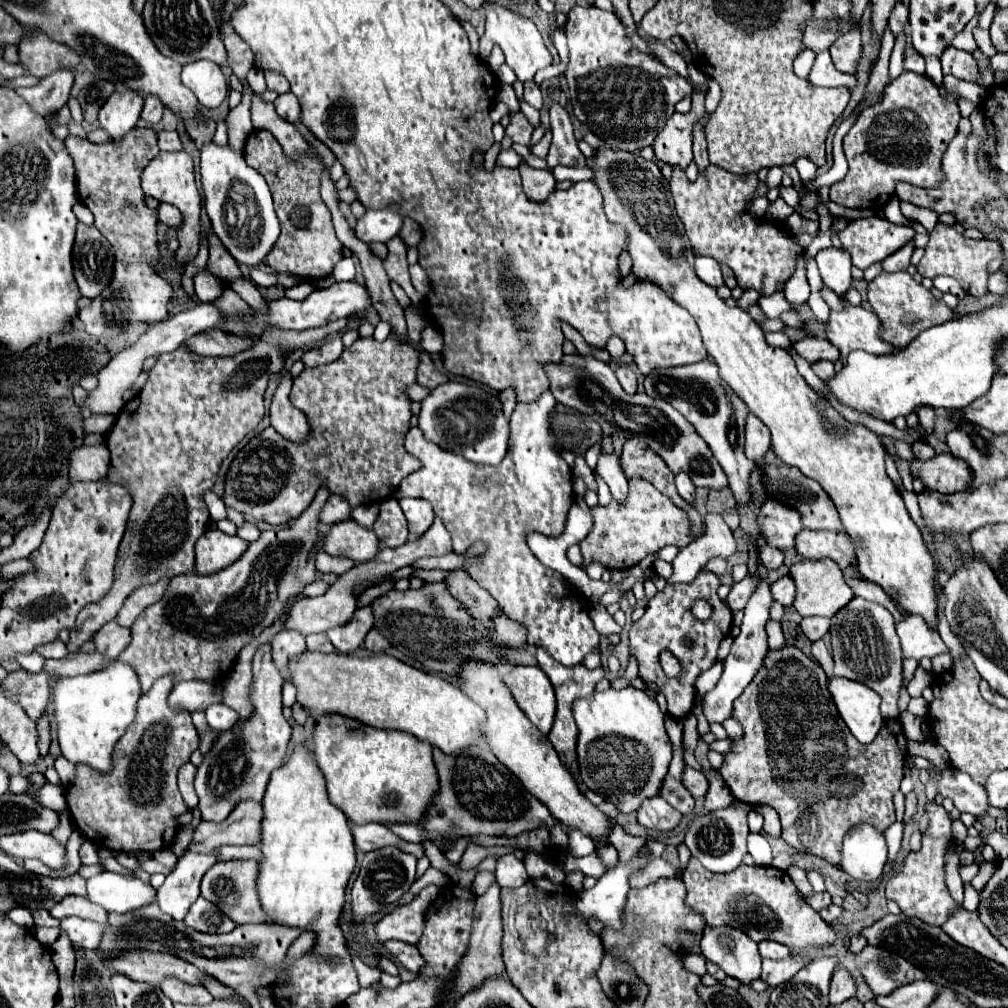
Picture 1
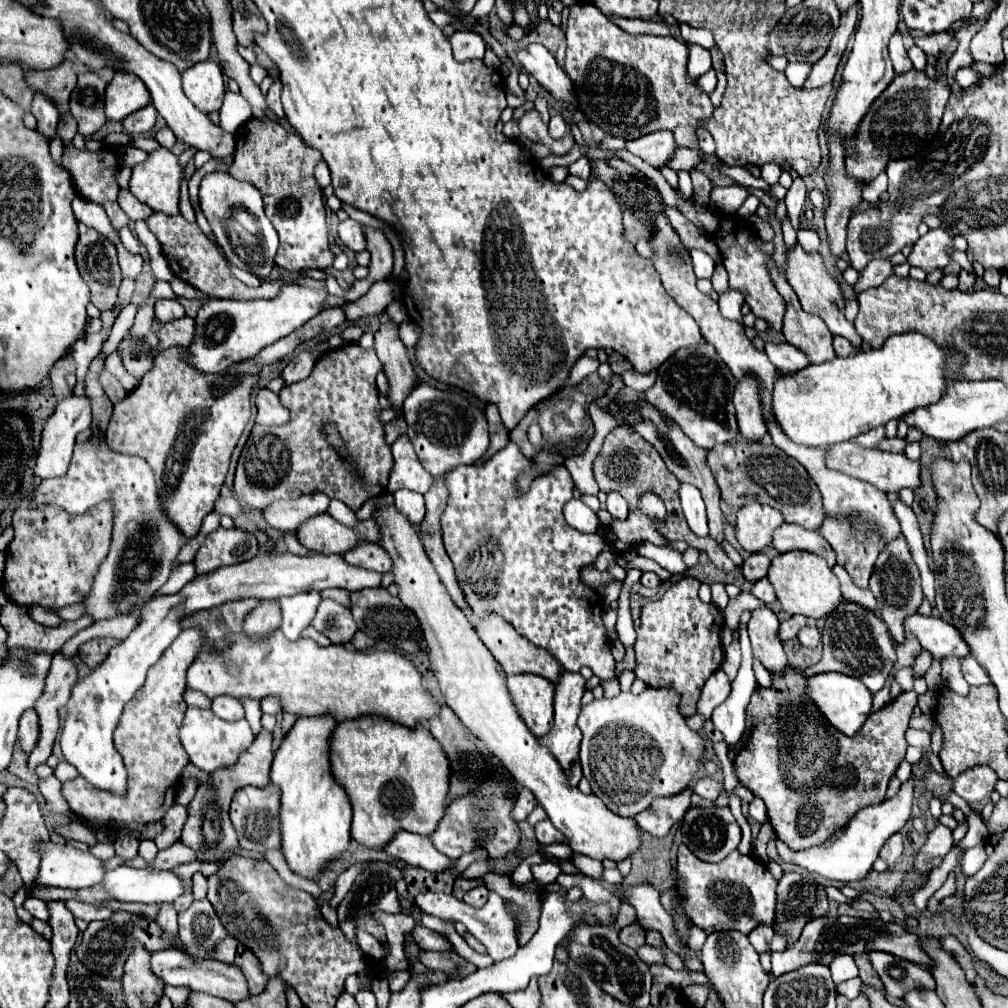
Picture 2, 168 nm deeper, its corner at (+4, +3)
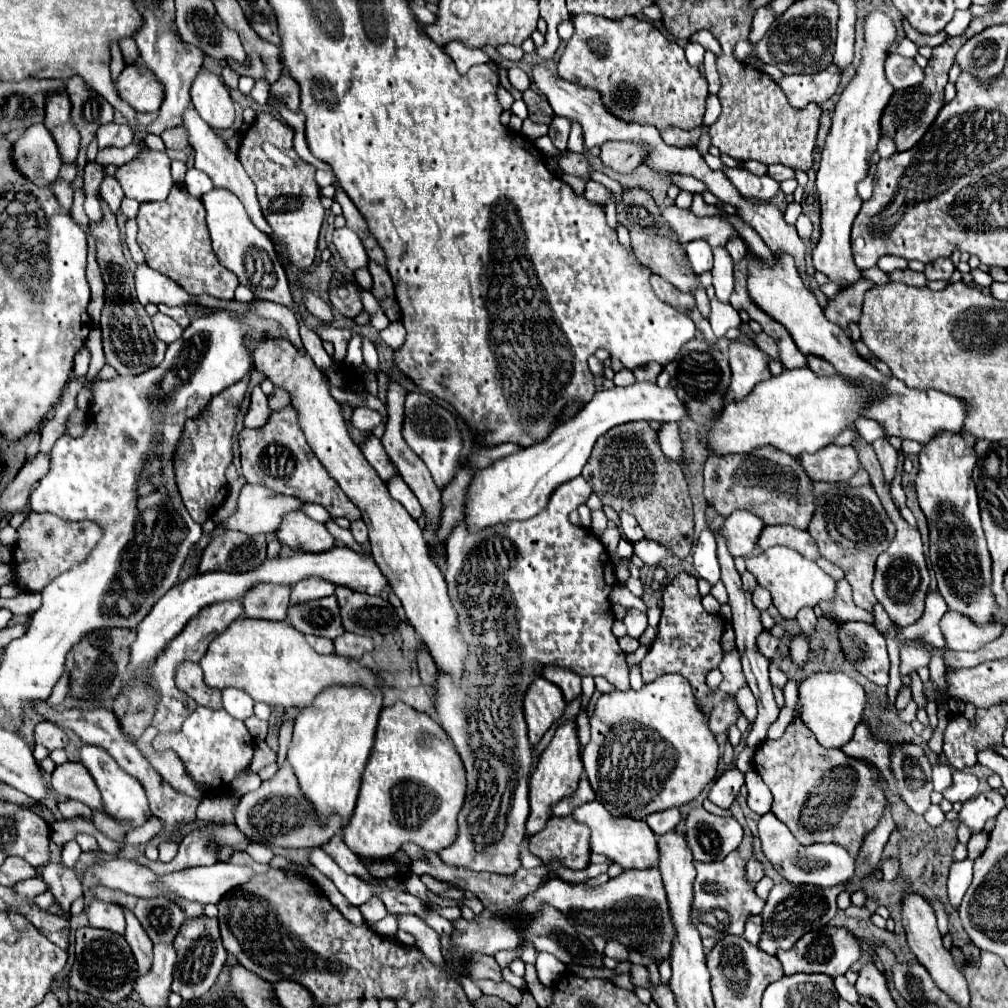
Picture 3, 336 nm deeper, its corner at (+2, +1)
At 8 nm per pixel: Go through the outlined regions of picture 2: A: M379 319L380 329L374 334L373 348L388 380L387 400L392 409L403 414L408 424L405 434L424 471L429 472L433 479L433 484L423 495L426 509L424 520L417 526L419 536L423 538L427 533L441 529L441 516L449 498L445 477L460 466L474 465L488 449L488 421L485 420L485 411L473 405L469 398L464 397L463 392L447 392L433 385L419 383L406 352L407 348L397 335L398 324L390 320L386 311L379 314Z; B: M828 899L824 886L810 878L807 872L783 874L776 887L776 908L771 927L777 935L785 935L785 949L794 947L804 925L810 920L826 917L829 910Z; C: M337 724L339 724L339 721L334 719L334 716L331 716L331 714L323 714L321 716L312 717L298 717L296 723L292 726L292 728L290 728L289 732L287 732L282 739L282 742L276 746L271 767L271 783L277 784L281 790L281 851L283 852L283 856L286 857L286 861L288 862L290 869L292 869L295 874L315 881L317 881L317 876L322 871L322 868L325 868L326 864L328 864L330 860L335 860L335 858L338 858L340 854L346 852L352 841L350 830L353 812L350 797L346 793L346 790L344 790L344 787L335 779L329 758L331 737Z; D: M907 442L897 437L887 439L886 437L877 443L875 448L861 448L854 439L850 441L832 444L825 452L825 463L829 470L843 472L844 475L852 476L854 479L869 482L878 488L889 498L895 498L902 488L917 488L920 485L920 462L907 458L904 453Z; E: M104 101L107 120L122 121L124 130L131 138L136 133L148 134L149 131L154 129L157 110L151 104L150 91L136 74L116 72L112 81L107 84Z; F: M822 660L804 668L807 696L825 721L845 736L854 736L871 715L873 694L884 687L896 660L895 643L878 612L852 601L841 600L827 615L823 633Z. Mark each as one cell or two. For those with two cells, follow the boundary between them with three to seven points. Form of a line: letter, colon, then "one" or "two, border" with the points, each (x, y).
A: two, border (418, 382), (403, 400), (401, 412)
B: one
C: one
D: two, border (874, 448), (888, 451), (902, 453)
E: two, border (150, 104), (148, 103), (132, 111), (123, 118), (123, 121)
F: two, border (807, 677), (821, 671), (841, 672), (859, 679), (872, 694)

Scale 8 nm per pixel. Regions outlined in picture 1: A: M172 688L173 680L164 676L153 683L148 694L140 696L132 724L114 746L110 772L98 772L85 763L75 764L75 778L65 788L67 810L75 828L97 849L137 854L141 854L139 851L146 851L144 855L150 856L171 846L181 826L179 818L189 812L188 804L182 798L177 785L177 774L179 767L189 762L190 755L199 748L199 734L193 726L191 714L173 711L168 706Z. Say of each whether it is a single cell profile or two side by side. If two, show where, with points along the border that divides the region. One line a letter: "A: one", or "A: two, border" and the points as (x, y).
A: one

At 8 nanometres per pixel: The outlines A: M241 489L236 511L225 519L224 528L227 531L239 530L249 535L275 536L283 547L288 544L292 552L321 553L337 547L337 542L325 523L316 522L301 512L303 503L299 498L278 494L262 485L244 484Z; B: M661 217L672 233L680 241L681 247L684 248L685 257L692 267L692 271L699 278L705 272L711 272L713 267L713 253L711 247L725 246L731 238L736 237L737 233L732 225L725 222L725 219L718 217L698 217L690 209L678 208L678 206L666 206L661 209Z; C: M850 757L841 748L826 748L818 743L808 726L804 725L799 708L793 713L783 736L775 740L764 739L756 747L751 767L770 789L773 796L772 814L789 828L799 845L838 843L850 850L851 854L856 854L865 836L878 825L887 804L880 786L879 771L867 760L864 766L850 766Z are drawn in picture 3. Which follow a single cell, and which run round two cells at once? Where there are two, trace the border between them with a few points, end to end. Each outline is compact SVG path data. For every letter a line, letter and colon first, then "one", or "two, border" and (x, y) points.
A: two, border (300, 511), (289, 512), (281, 520), (276, 536)
B: two, border (711, 246), (702, 238), (698, 238), (690, 241), (684, 248)
C: one

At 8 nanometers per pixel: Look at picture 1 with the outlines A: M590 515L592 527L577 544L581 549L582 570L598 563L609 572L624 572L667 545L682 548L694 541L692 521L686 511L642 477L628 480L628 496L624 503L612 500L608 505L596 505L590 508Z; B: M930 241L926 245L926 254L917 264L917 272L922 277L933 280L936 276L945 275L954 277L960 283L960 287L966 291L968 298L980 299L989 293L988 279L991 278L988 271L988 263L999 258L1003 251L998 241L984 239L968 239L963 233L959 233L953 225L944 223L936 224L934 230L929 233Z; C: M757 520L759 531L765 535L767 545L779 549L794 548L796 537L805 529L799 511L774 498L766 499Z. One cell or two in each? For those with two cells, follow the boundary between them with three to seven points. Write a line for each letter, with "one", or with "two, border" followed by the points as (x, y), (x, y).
A: one
B: one
C: one

